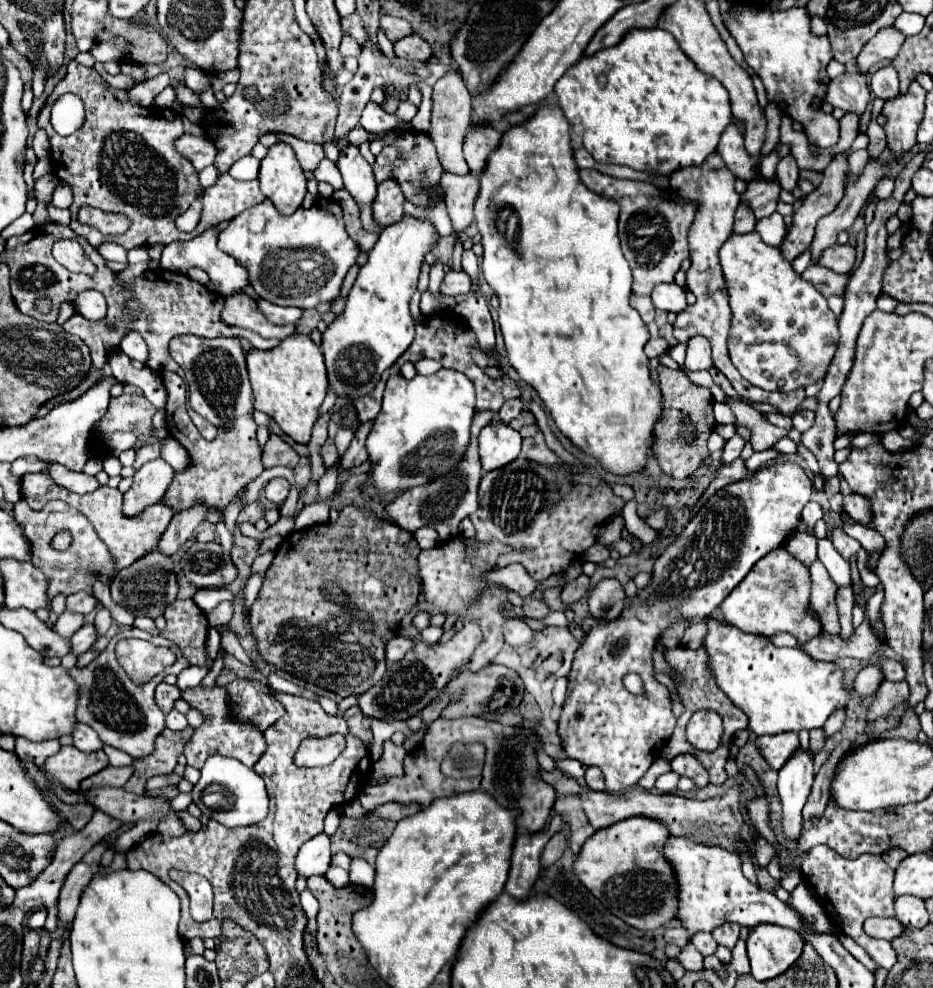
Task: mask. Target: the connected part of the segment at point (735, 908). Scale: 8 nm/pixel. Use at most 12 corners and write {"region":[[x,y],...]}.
{"region":[[668,838],[676,962],[702,970],[696,932],[736,922],[798,928],[772,892],[744,878],[736,850]]}

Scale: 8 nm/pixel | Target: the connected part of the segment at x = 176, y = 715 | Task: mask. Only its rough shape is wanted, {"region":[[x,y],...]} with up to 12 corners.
{"region":[[178,710],[166,714],[166,728],[180,732],[188,728],[186,716]]}

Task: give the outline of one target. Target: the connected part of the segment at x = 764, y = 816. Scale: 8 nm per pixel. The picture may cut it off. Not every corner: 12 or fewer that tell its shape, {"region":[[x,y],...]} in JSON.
{"region":[[766,796],[748,802],[748,814],[760,836],[776,846],[776,836],[768,826]]}

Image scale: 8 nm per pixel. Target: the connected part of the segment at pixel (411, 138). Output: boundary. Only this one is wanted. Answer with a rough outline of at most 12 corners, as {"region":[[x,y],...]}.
{"region":[[406,130],[374,162],[376,182],[396,180],[410,202],[442,172],[432,138]]}

